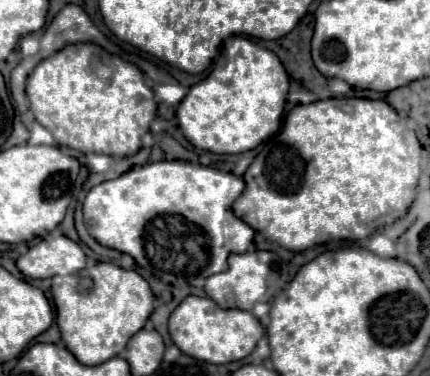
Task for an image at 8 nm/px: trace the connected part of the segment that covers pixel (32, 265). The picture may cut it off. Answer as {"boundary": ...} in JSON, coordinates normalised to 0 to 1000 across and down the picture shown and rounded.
{"boundary":[[[128,612],[100,630],[93,649],[74,654],[56,681],[47,681],[42,697],[37,697],[37,707],[70,745],[121,739],[130,729],[144,729],[144,734],[153,734],[153,729],[181,729],[200,707],[200,676],[191,670],[191,660],[177,644],[167,644],[163,633],[153,633],[149,625],[135,628]]]}

